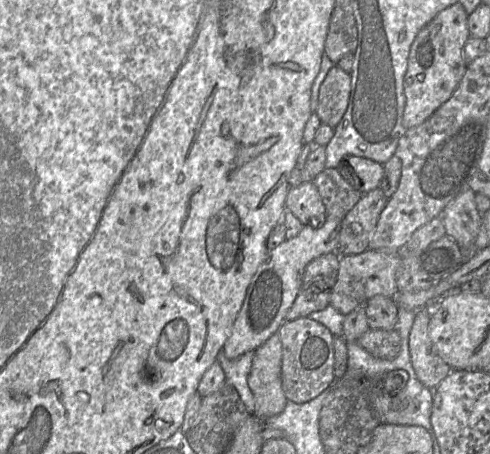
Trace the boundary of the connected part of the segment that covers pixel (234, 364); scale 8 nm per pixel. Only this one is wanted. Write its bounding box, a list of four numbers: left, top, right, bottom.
[217,349,255,414]

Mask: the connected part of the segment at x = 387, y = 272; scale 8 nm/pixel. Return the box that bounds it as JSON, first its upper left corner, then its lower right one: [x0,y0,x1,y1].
[330,249,401,315]

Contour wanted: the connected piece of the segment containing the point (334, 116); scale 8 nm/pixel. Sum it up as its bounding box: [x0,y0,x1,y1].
[315,65,351,129]

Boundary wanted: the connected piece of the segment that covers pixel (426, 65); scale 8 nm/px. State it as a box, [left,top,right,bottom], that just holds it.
[404,2,469,129]

